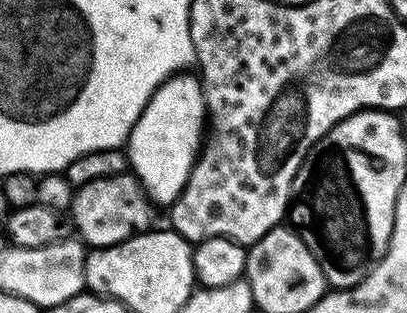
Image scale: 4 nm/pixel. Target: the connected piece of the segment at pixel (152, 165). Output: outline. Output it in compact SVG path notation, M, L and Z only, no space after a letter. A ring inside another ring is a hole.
M191 73L173 75L151 94L151 99L135 122L131 138L125 147L129 156L130 170L138 176L144 191L156 204L170 205L179 198L187 178L195 168L195 160L201 154L207 102L203 99L202 82L192 75Z

